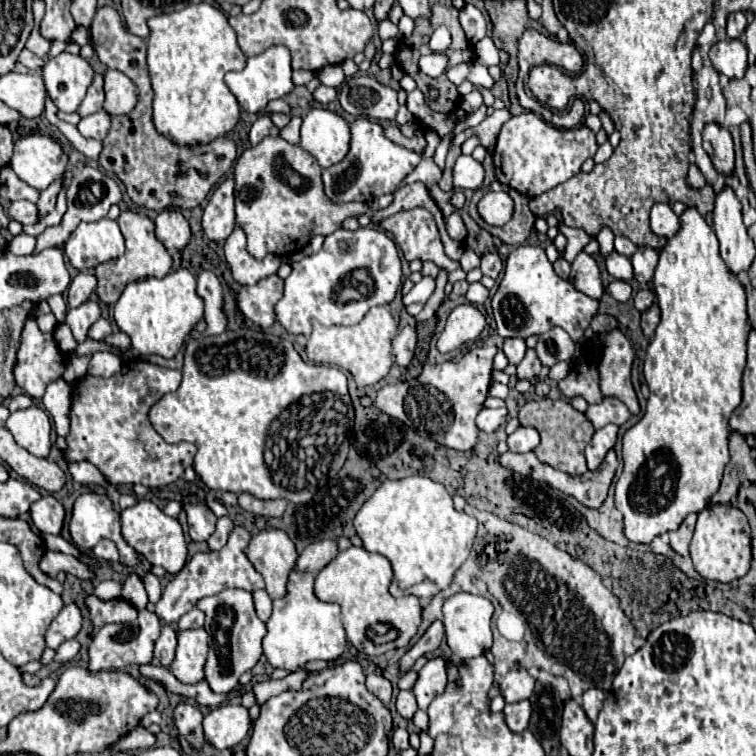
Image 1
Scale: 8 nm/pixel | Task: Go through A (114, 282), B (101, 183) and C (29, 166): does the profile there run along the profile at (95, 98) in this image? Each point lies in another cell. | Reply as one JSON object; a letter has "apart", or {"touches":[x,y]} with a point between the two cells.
{"A":"apart","B":"apart","C":"apart"}

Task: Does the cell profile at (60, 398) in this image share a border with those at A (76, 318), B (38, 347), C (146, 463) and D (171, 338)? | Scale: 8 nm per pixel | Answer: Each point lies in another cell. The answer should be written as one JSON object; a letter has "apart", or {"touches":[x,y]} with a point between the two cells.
{"A":"apart","B":{"touches":[48,384]},"C":{"touches":[68,411]},"D":"apart"}

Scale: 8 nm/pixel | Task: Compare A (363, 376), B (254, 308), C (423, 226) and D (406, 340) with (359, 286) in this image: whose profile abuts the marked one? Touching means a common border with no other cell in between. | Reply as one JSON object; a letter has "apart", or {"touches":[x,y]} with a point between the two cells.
{"A":{"touches":[342,324]},"B":{"touches":[276,302]},"C":{"touches":[389,235]},"D":"apart"}

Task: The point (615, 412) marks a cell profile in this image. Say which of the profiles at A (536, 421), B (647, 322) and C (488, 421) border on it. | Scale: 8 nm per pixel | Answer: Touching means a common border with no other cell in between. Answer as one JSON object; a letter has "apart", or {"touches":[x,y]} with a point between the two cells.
{"A":{"touches":[590,422]},"B":"apart","C":"apart"}

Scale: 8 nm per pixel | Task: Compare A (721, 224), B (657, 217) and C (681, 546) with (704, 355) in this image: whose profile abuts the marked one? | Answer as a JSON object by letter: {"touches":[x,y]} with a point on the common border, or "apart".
{"A":{"touches":[720,252]},"B":{"touches":[677,228]},"C":{"touches":[680,524]}}

